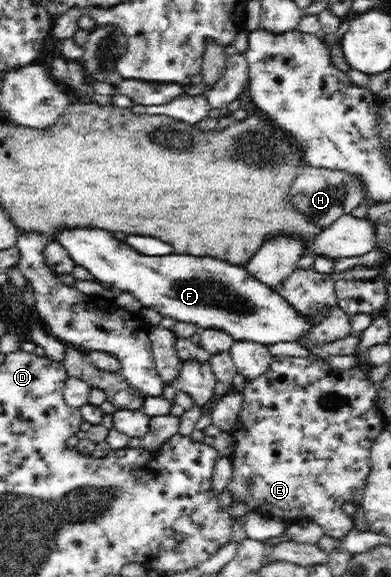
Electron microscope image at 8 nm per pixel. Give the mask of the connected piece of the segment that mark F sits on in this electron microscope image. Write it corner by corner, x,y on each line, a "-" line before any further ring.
63,229
52,236
54,241
68,252
71,260
94,275
94,280
114,289
129,291
137,298
143,307
155,309
162,316
194,323
200,330
219,329
225,331
236,341
252,341
263,345
279,341
291,341
307,323
299,319
300,313
289,305
276,290
255,279
243,266
237,266
219,259
180,255
178,253
158,256
147,256
137,252
127,242
116,239
109,231
99,229

